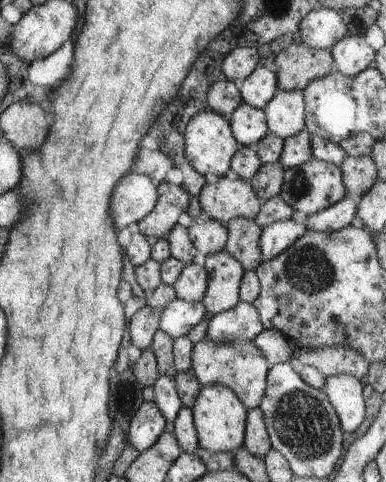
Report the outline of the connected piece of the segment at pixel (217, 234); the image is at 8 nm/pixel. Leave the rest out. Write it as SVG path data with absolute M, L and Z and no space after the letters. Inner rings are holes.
M205 212L192 218L187 231L194 248L206 257L222 252L228 242L226 225L210 218Z

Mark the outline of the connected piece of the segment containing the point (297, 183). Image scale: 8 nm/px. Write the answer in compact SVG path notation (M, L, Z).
M312 157L306 164L301 164L298 168L285 169L284 184L282 184L279 195L294 210L304 212L306 216L312 216L340 202L346 193L341 167Z

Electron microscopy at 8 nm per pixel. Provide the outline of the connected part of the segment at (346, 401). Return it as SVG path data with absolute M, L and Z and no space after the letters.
M341 373L326 379L322 390L340 418L343 432L355 432L366 417L368 389L365 382Z

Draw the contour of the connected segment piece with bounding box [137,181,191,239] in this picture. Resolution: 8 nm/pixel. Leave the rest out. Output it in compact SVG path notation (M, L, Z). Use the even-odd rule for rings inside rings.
M167 181L159 183L156 206L148 216L137 222L139 232L148 238L166 238L177 224L180 214L189 209L189 198L190 195L184 187Z

